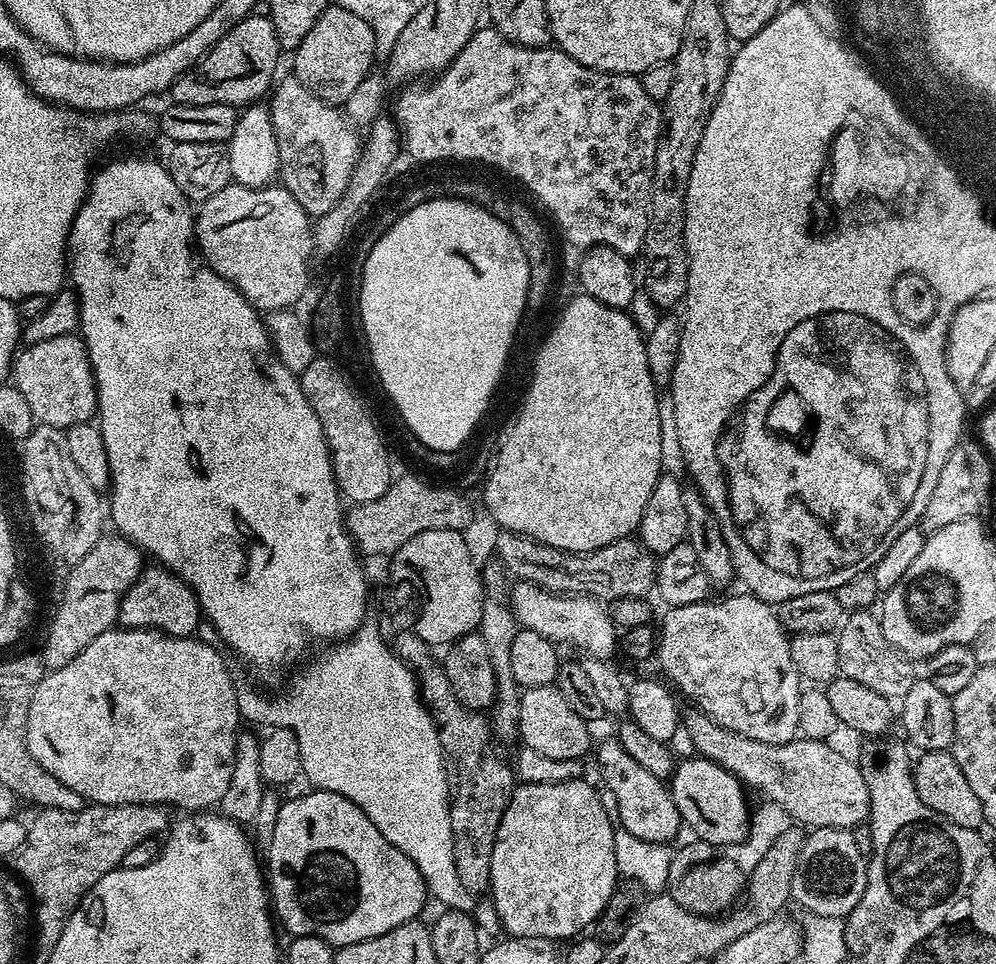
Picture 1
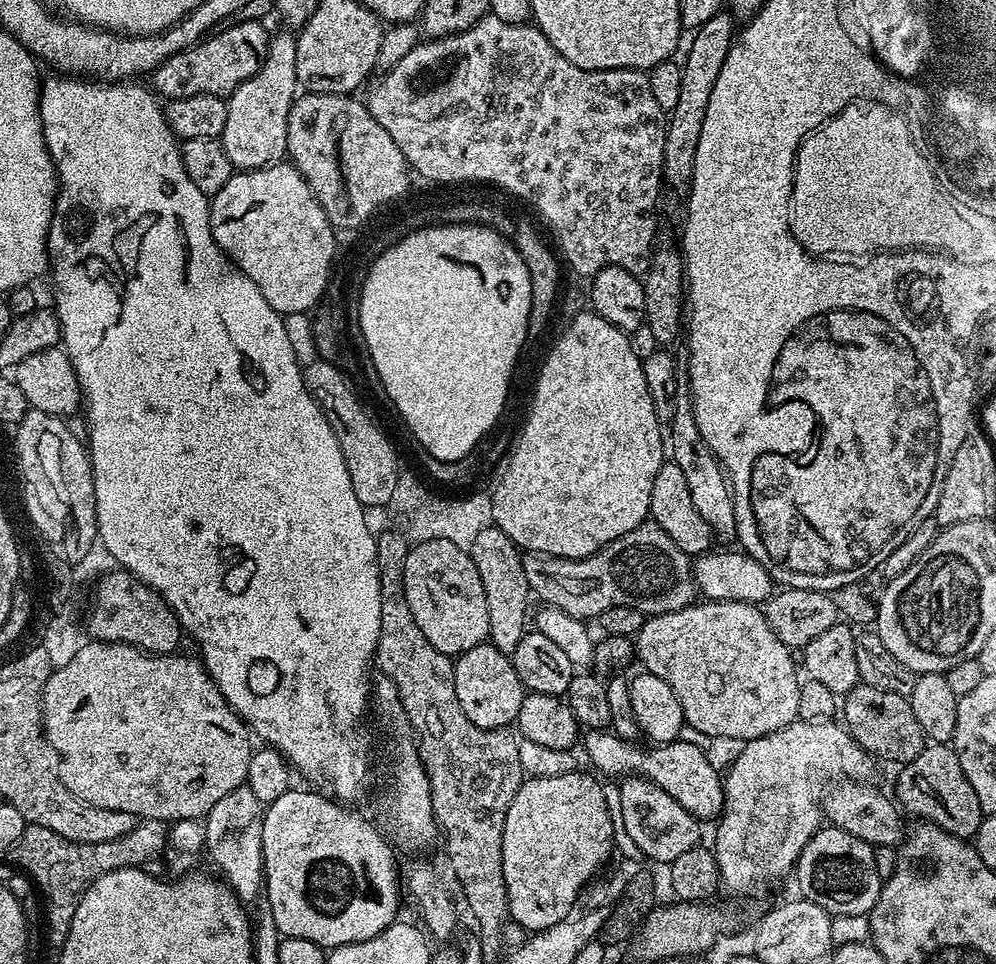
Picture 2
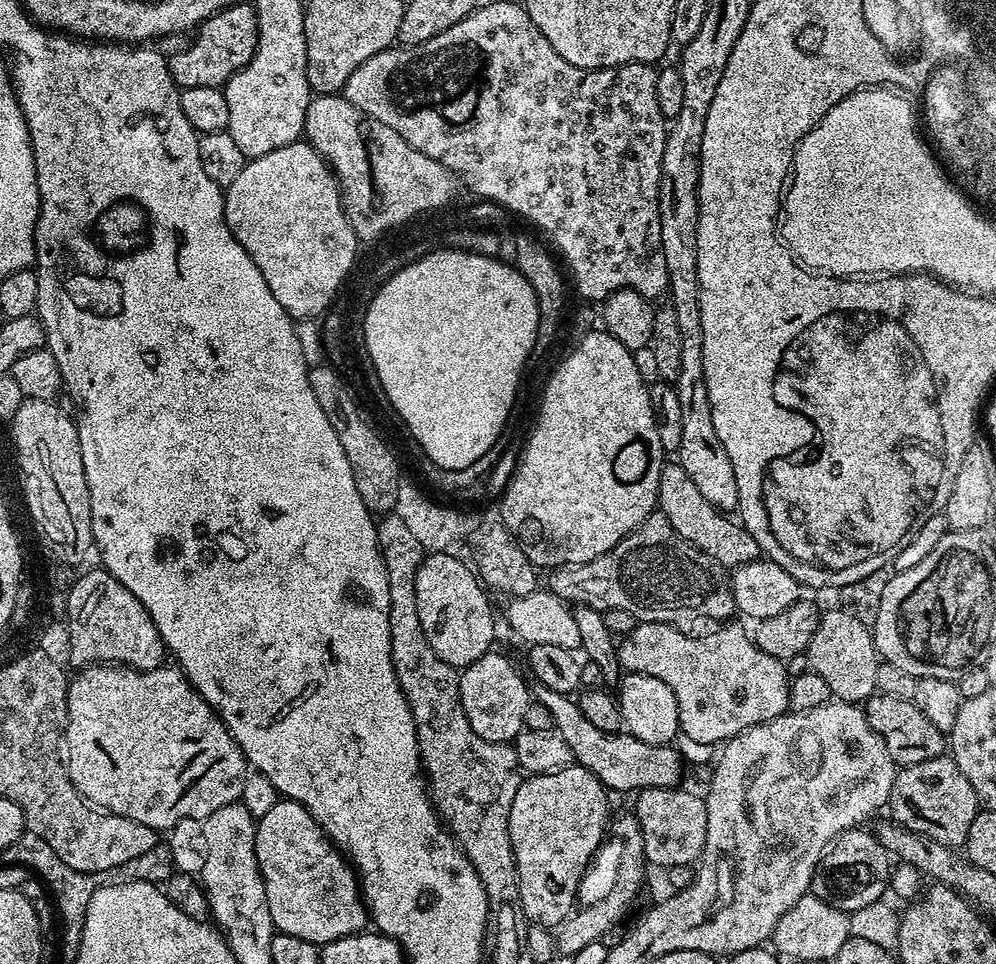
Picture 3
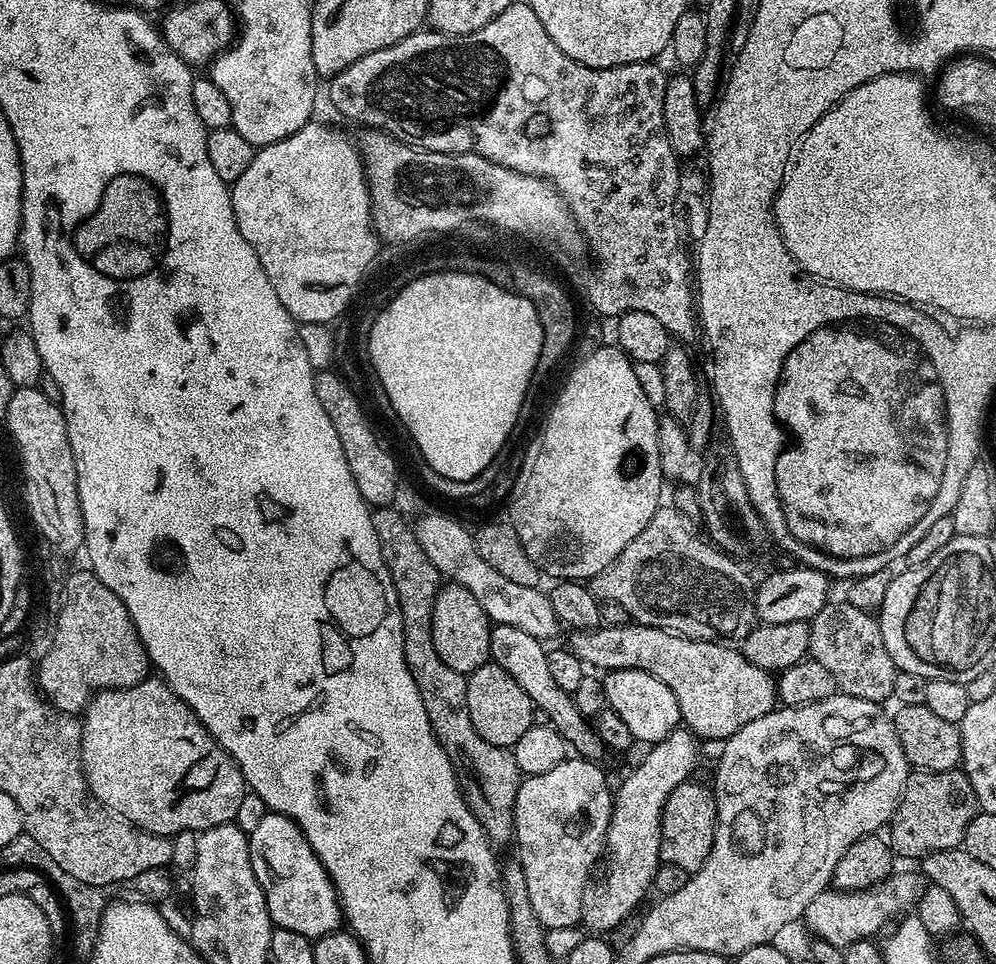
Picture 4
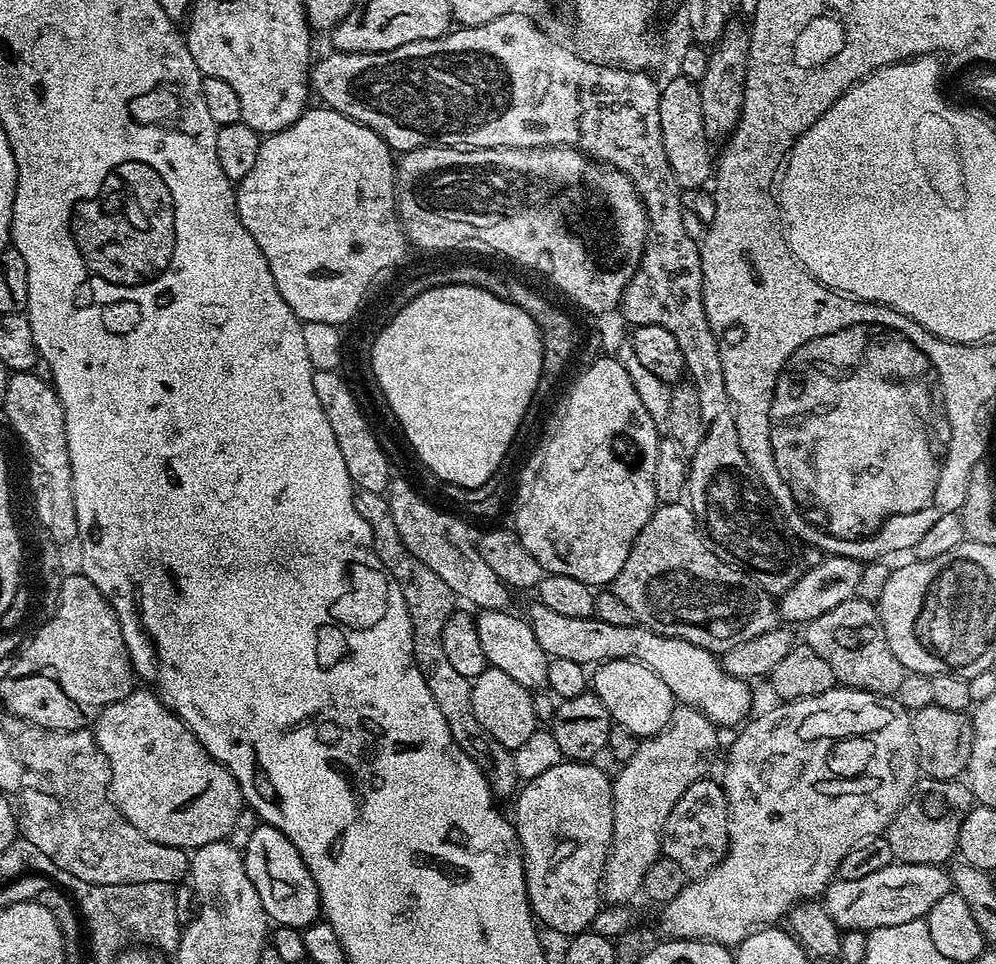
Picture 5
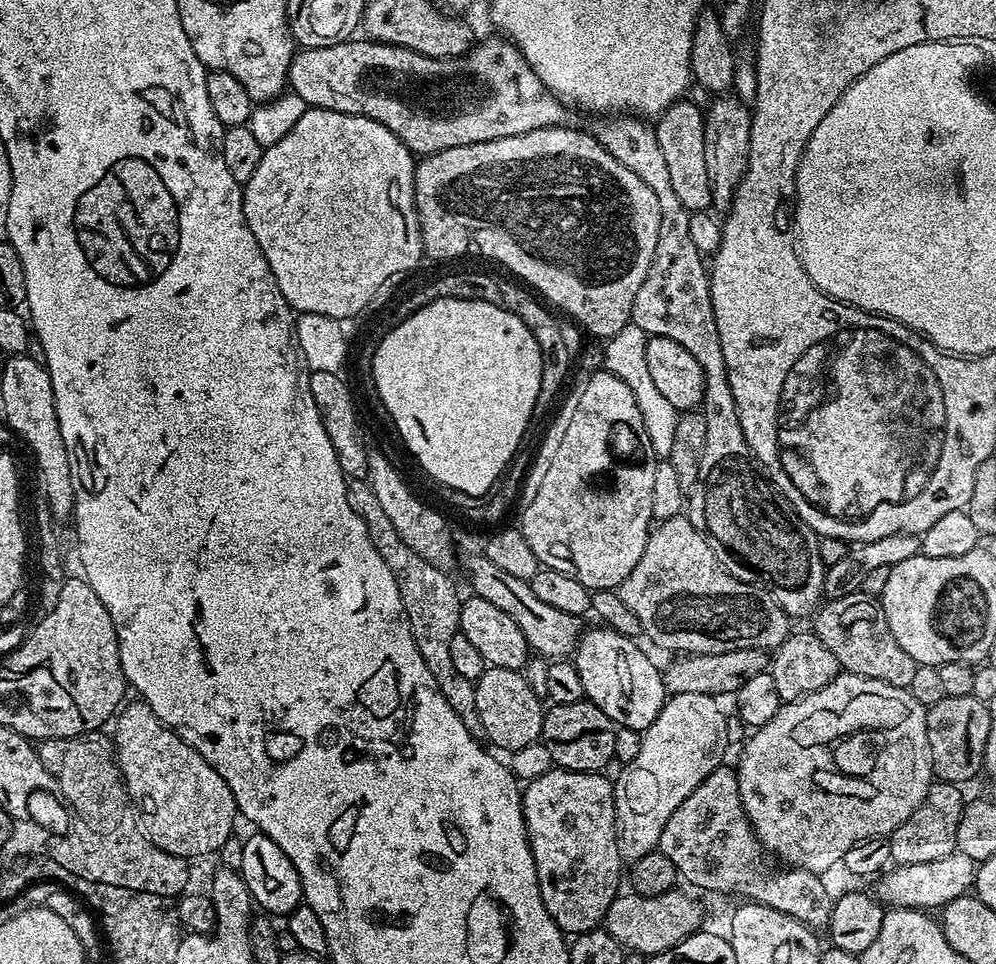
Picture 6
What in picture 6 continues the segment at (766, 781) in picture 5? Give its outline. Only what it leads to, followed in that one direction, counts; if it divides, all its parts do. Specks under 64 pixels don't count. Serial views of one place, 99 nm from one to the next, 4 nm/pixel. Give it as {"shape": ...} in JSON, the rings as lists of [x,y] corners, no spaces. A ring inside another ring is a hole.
{"shape":[[[841,671],[840,675],[834,678],[834,682],[830,682],[822,690],[809,696],[803,696],[801,700],[785,703],[780,707],[770,722],[766,722],[765,725],[751,733],[753,736],[745,742],[744,749],[740,752],[740,764],[735,765],[742,806],[746,810],[748,821],[756,831],[756,837],[759,838],[760,846],[765,853],[772,855],[773,852],[777,856],[775,859],[781,865],[825,874],[824,872],[830,871],[835,864],[837,867],[843,861],[846,850],[850,850],[850,846],[858,846],[858,842],[870,838],[891,836],[895,828],[902,826],[902,822],[906,822],[906,818],[910,818],[910,814],[918,810],[922,798],[926,798],[928,787],[934,783],[930,742],[926,734],[927,717],[927,707],[920,704],[918,698],[914,698],[907,688],[890,686],[881,680],[845,671]]]}

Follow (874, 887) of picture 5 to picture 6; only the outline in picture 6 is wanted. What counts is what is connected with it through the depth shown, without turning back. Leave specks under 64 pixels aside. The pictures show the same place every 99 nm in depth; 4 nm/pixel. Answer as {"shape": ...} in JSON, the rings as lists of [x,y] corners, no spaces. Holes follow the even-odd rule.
{"shape":[[[952,853],[933,862],[903,864],[891,867],[879,877],[877,899],[887,907],[942,909],[950,901],[965,896],[975,885],[977,865],[968,855]]]}

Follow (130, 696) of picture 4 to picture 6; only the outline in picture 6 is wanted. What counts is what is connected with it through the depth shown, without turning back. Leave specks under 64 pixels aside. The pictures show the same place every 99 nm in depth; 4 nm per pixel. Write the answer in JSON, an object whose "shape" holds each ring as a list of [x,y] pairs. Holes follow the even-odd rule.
{"shape":[[[139,698],[133,701],[125,703],[115,717],[114,751],[128,795],[143,813],[147,835],[172,856],[193,858],[219,853],[222,842],[234,835],[232,827],[238,821],[230,786],[194,746],[171,732],[148,704]]]}

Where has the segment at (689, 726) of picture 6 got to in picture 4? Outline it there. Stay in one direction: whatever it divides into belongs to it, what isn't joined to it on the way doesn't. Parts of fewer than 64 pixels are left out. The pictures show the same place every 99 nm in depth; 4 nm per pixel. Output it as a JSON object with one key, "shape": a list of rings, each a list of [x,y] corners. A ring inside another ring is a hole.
{"shape":[[[677,730],[664,740],[659,740],[656,744],[647,749],[648,752],[640,760],[640,765],[625,778],[614,792],[612,801],[612,817],[608,827],[608,838],[606,841],[606,861],[608,869],[604,872],[604,877],[600,881],[591,885],[590,891],[584,897],[582,914],[580,915],[583,927],[588,927],[587,931],[592,934],[610,934],[618,922],[622,922],[628,916],[633,915],[636,907],[644,900],[648,888],[653,887],[656,879],[656,869],[660,867],[660,838],[662,810],[666,806],[666,798],[670,798],[672,791],[679,784],[685,783],[688,776],[696,768],[696,759],[700,756],[701,745],[697,737],[687,730]]]}

